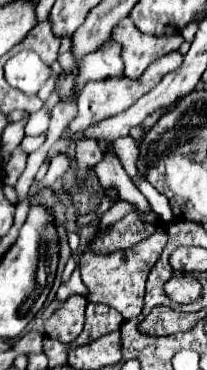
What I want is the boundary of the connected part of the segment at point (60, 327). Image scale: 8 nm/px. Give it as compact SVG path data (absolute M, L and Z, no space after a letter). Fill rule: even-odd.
M71 295L45 322L45 334L63 344L73 344L83 330L87 299Z

